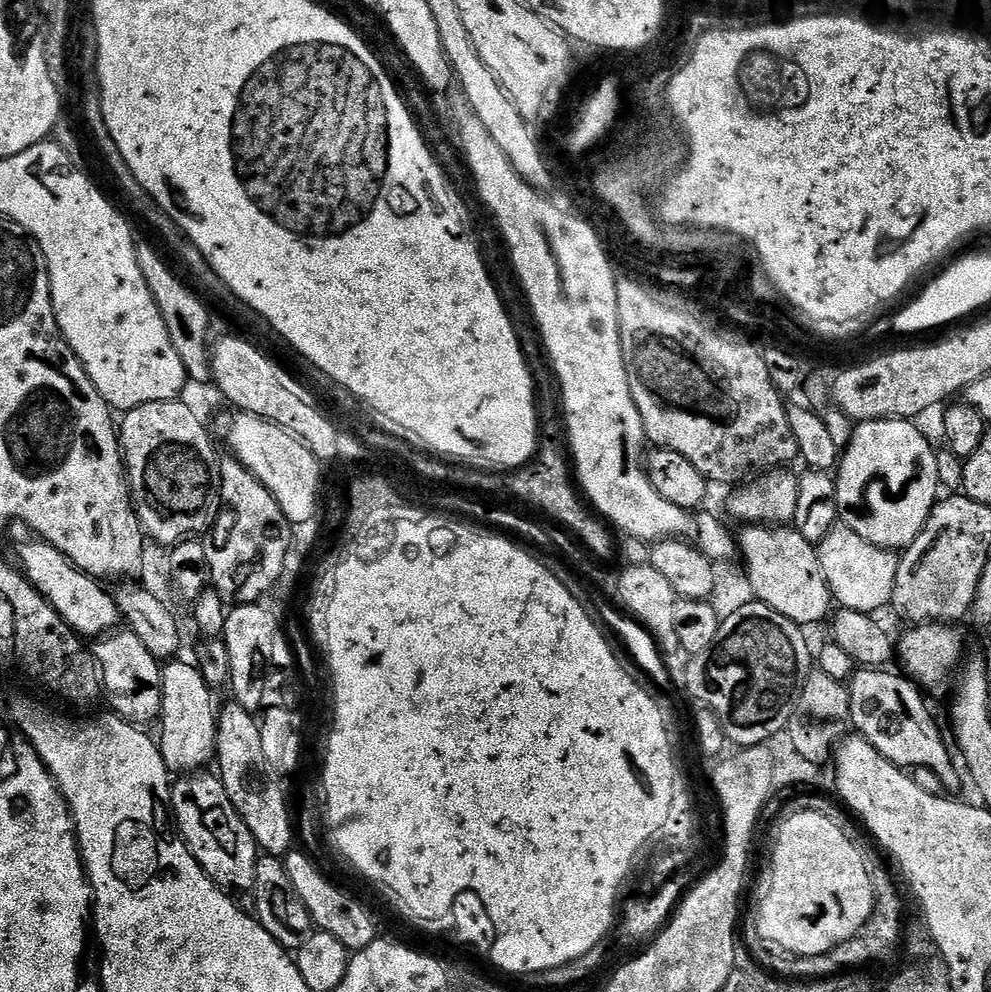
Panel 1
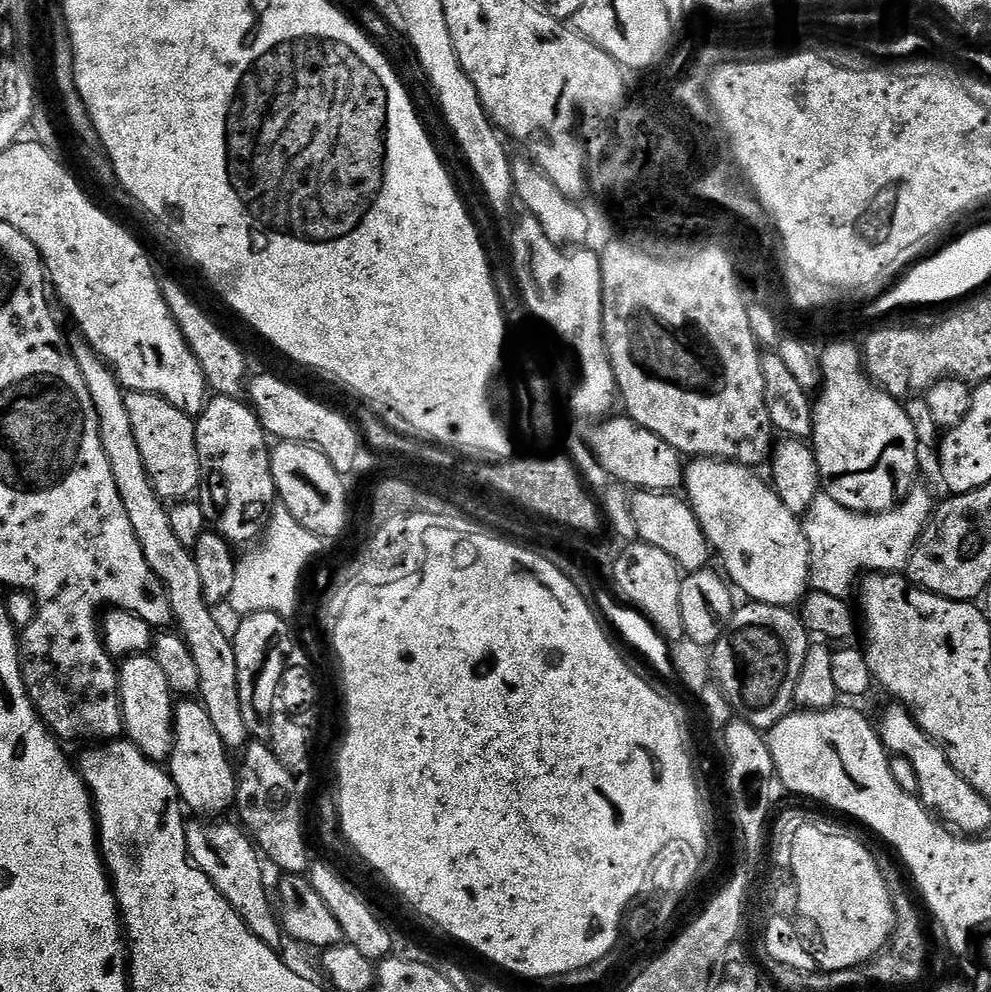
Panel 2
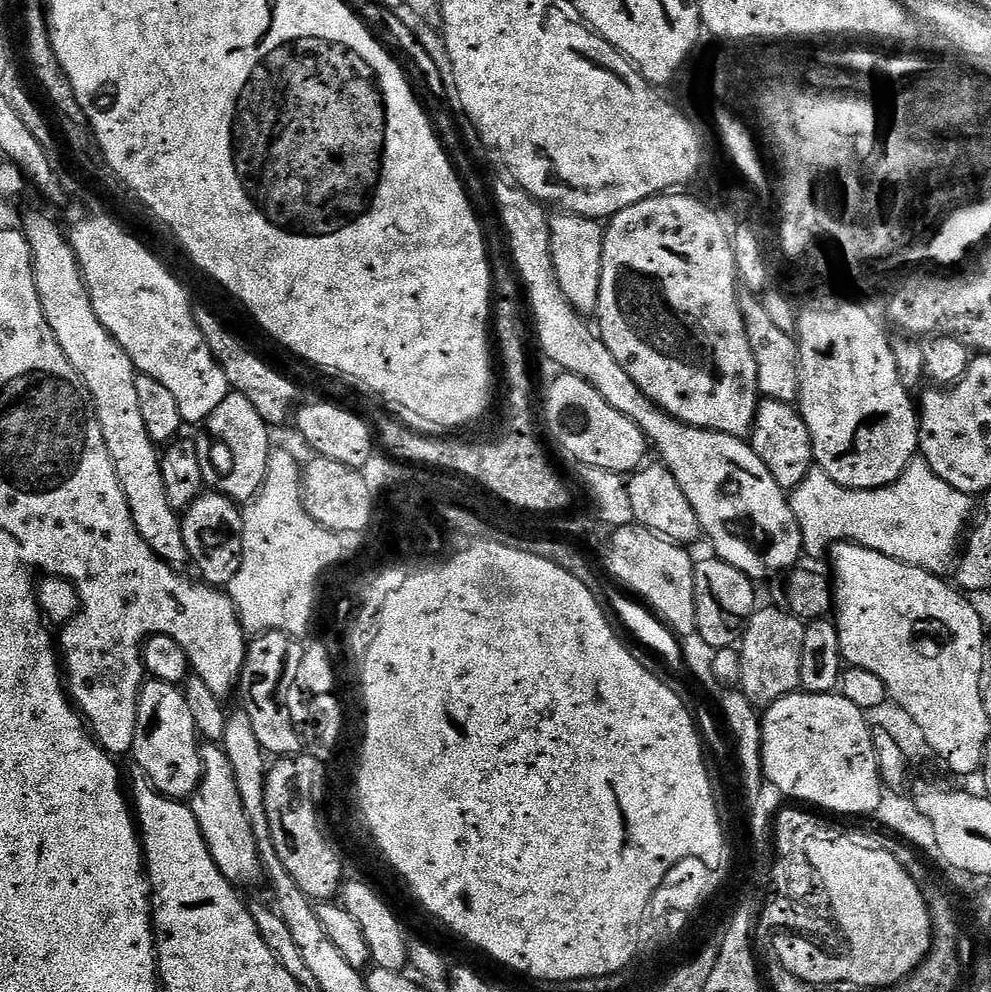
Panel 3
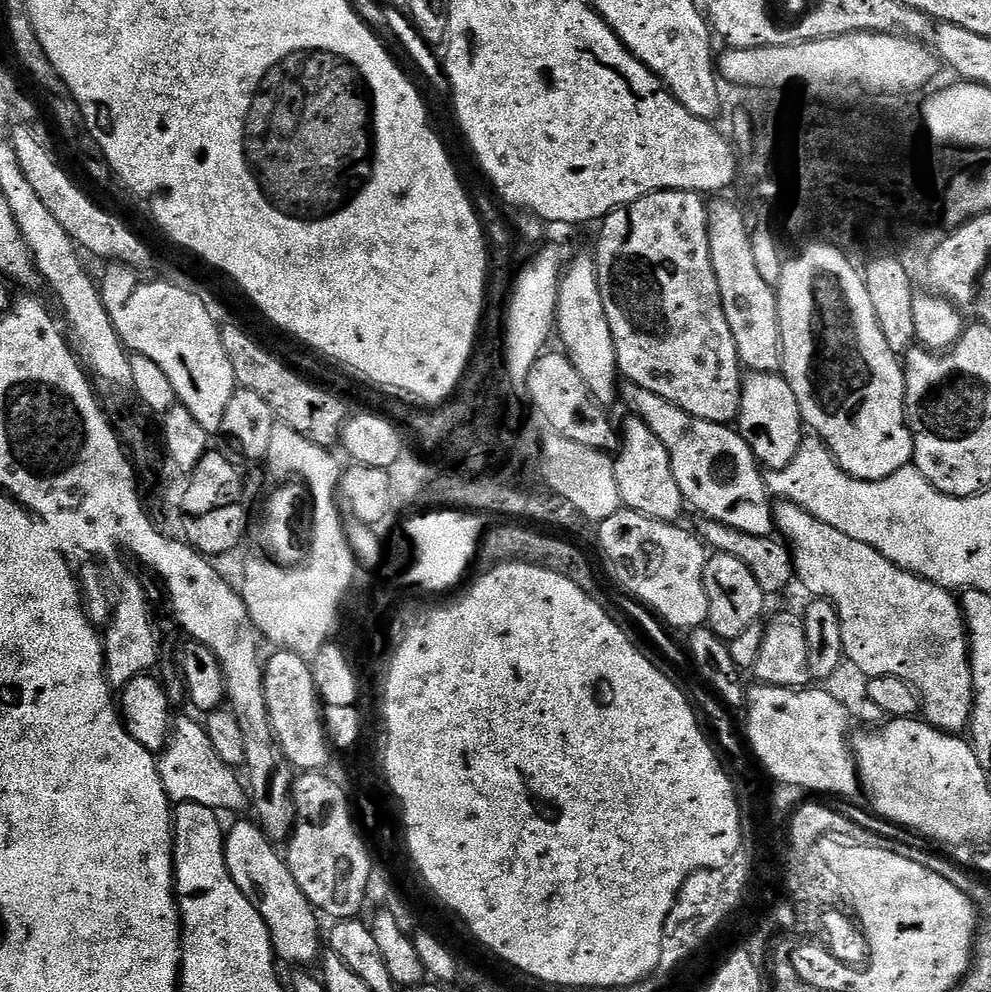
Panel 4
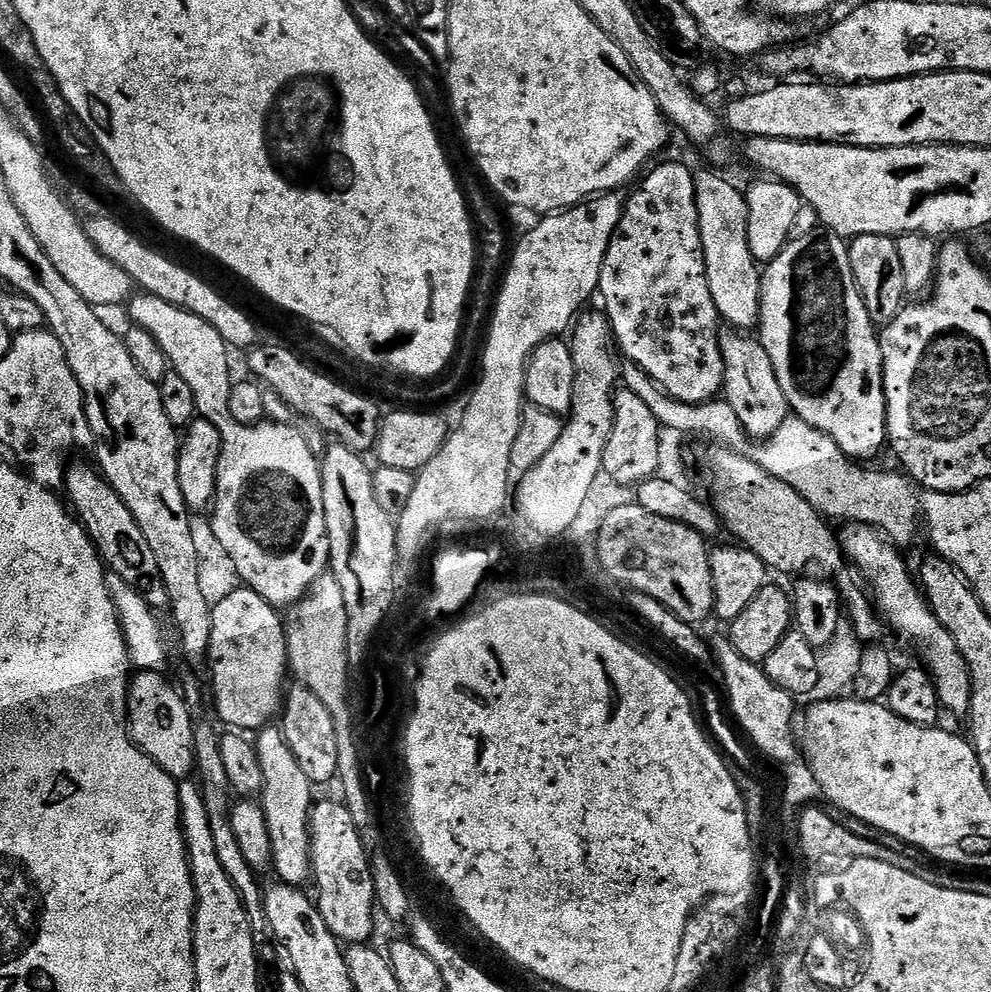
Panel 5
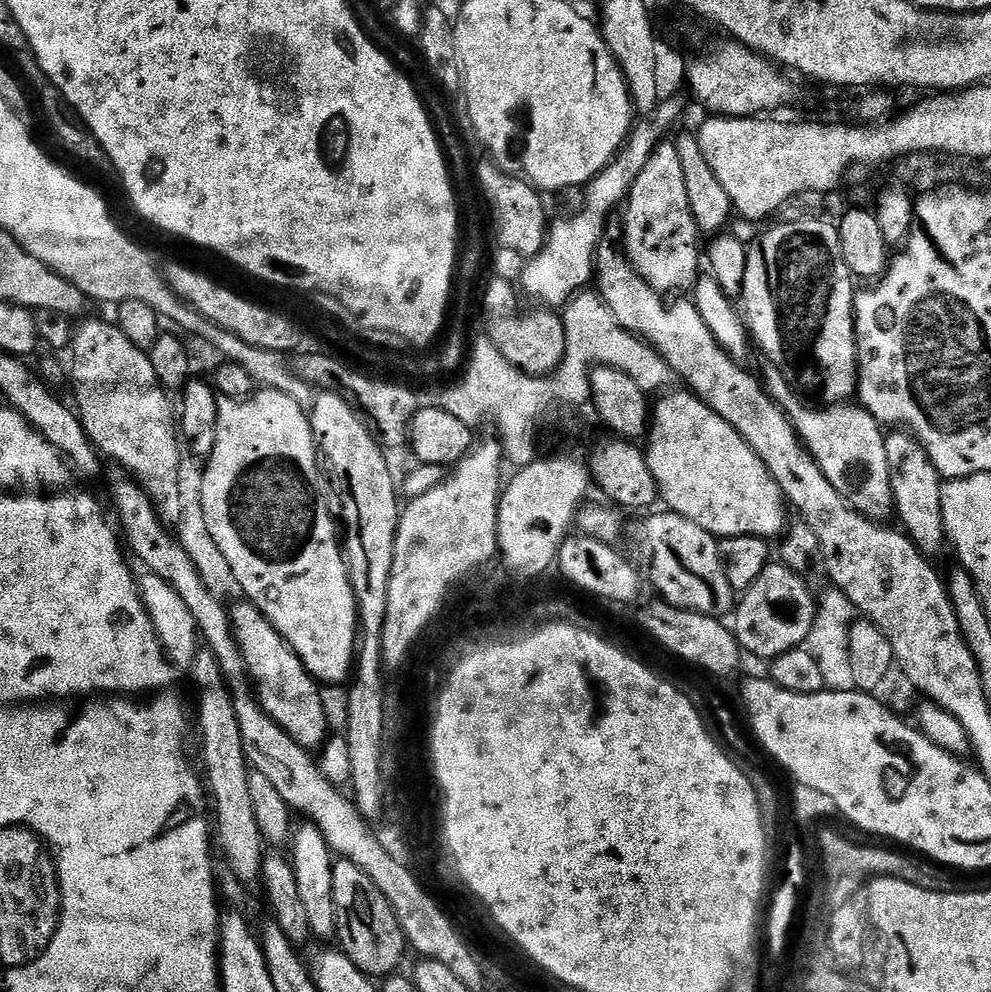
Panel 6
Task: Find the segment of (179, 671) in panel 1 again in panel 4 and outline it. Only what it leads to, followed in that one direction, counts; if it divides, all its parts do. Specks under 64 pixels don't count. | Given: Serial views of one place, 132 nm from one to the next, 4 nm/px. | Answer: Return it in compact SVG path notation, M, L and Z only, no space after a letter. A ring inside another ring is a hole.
M251 819L249 820L238 821L229 832L227 829L226 835L223 837L224 861L228 867L230 878L234 878L238 890L242 890L242 894L246 894L248 901L258 910L262 922L266 922L268 933L272 939L273 953L281 961L284 959L289 960L292 964L296 964L292 966L308 966L308 963L316 955L317 959L322 952L322 928L320 932L320 924L316 921L318 913L306 898L306 894L302 894L298 882L294 882L294 874L290 874L285 857L281 853L280 856L276 853L277 845L265 836L263 828L257 826Z

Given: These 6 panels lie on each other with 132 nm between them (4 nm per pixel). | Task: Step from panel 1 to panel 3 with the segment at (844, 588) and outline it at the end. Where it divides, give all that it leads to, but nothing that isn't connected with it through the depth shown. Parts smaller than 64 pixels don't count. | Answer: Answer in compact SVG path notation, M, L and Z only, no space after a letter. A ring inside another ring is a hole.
M914 458L904 473L884 488L838 486L838 482L831 480L822 469L813 467L808 477L790 492L792 513L802 530L802 542L807 555L820 556L823 552L825 555L833 545L851 542L870 550L878 550L878 554L886 554L886 558L894 558L903 564L937 574L944 574L948 563L950 568L961 547L962 537L974 516L972 500L969 493L954 490L950 482L942 482L942 478L938 478L922 458Z

